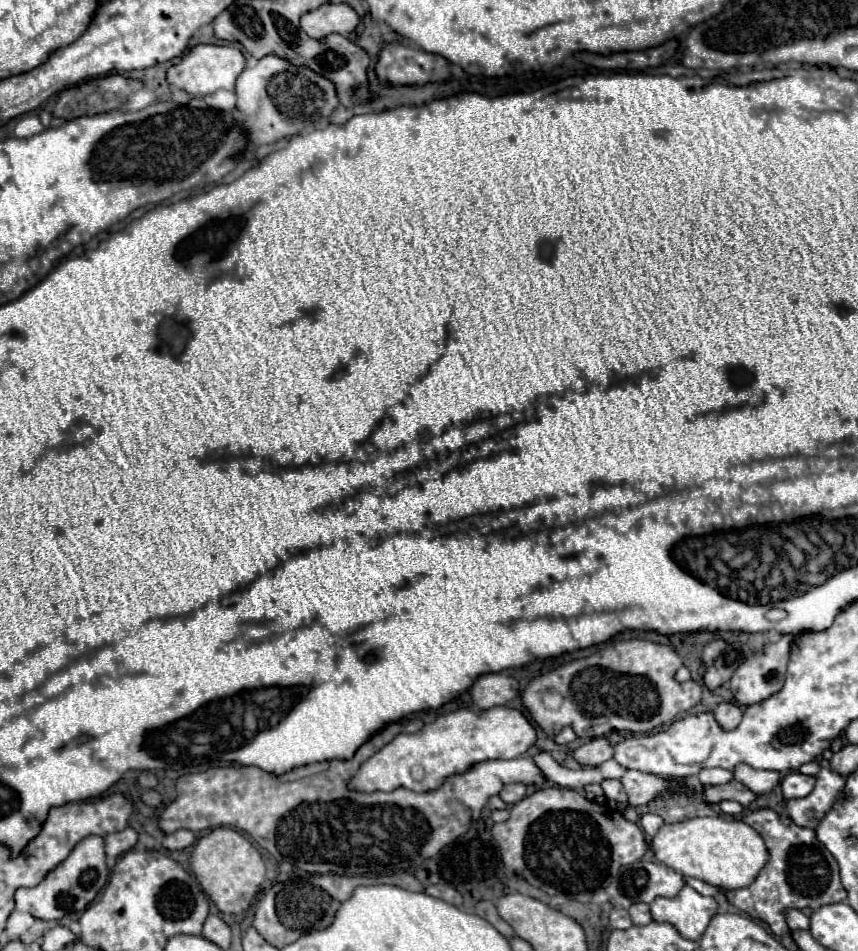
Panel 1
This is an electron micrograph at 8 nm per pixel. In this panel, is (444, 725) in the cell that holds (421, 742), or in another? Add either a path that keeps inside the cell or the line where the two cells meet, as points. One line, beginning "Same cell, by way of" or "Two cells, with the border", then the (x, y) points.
Same cell, by way of (430, 729)

